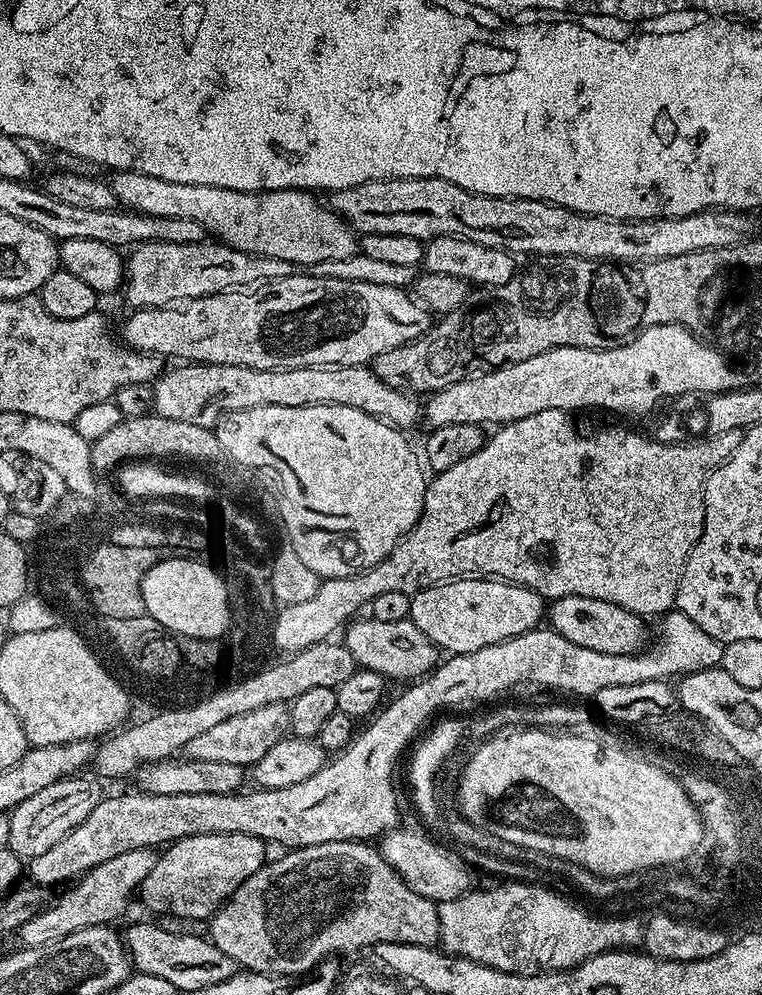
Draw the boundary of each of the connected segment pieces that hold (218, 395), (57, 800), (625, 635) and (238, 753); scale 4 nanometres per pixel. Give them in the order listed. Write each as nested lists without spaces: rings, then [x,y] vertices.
[[[184,362],[179,366],[172,366],[163,374],[156,377],[151,385],[152,389],[152,407],[154,412],[162,418],[177,419],[183,422],[190,422],[197,426],[215,429],[216,423],[221,420],[228,412],[234,410],[254,410],[254,406],[314,406],[315,404],[337,404],[338,406],[354,406],[358,410],[362,410],[371,416],[377,416],[379,420],[383,420],[392,425],[397,430],[409,430],[422,420],[422,404],[413,393],[403,392],[402,390],[394,390],[394,386],[386,386],[386,382],[382,382],[382,378],[378,378],[378,374],[372,372],[371,367],[359,364],[358,366],[302,366],[301,368],[275,368],[274,370],[258,370],[257,368],[247,368],[246,366],[230,366],[229,364],[197,364],[195,362]]]
[[[65,778],[54,782],[54,786],[46,786],[46,790],[38,790],[31,798],[26,798],[10,813],[10,840],[7,848],[19,856],[21,861],[33,860],[38,854],[50,850],[59,840],[66,838],[90,810],[102,799],[102,791],[95,784],[97,781],[76,780],[80,778]]]
[[[567,596],[551,601],[546,612],[550,621],[552,631],[562,634],[566,642],[574,642],[574,646],[586,646],[586,650],[602,650],[602,654],[626,654],[627,652],[637,653],[649,643],[650,632],[644,629],[645,621],[639,616],[635,616],[630,610],[622,606],[614,606],[614,602],[602,602],[598,598],[582,598],[581,596]]]
[[[287,703],[258,706],[258,710],[250,710],[238,718],[226,718],[226,722],[218,722],[218,726],[198,734],[198,738],[190,738],[186,756],[187,759],[202,762],[234,762],[254,766],[264,757],[266,750],[270,750],[270,746],[285,739],[289,728],[290,708]]]

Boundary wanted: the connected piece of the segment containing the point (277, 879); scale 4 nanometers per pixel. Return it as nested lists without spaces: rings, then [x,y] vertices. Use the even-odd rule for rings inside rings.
[[[331,840],[325,844],[293,848],[283,854],[285,856],[277,860],[269,859],[257,872],[250,874],[250,878],[246,878],[211,917],[212,943],[222,950],[222,954],[230,954],[241,969],[262,972],[266,976],[300,978],[311,973],[323,956],[335,957],[339,948],[367,949],[382,944],[431,948],[439,941],[437,905],[414,891],[388,865],[379,847],[358,840]]]

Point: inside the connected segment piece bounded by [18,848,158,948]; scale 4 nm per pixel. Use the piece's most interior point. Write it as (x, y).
(102, 894)

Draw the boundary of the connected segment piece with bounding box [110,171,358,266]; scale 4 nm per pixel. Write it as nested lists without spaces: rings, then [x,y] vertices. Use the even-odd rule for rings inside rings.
[[[141,172],[111,173],[110,187],[116,195],[117,205],[130,212],[141,212],[144,216],[161,216],[162,218],[194,218],[219,243],[229,244],[250,254],[266,258],[286,258],[286,262],[297,266],[327,262],[333,258],[350,258],[358,250],[358,236],[331,207],[319,204],[313,193],[298,188],[287,188],[277,192],[239,192],[210,186],[190,186],[182,182],[166,182],[162,178],[147,176]]]

